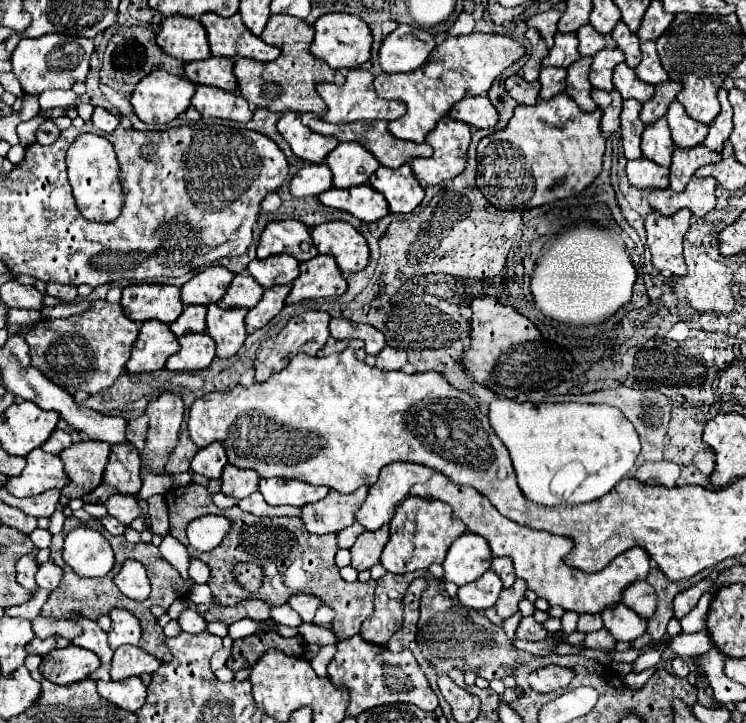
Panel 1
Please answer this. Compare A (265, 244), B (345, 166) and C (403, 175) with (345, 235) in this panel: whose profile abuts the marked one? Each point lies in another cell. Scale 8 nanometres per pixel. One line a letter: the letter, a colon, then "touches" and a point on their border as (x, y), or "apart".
A: touches (313, 241)
B: apart
C: apart

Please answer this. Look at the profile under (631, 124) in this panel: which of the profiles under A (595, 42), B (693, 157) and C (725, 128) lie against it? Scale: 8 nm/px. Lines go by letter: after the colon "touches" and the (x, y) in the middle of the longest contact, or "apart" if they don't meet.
A: apart
B: apart
C: apart

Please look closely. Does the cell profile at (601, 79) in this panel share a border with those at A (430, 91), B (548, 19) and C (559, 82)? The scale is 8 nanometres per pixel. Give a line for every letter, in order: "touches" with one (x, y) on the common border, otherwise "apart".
A: apart
B: apart
C: apart

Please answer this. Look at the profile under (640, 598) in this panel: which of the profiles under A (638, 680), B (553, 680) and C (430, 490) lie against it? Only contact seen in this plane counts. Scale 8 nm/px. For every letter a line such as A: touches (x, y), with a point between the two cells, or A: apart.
A: apart
B: apart
C: touches (629, 585)

